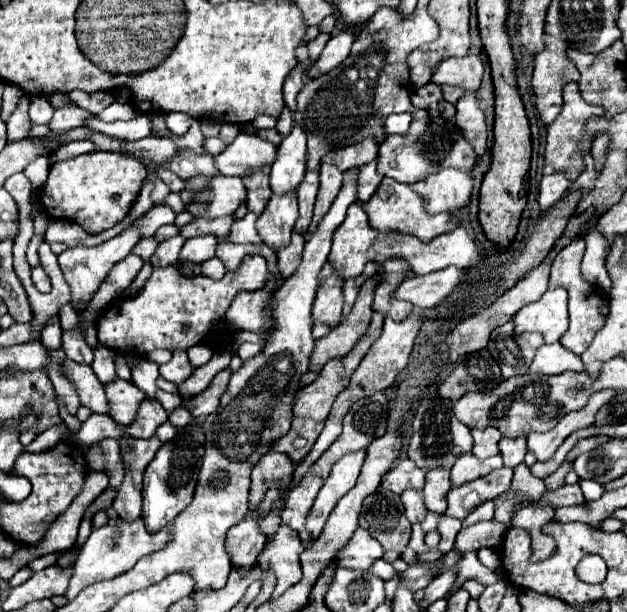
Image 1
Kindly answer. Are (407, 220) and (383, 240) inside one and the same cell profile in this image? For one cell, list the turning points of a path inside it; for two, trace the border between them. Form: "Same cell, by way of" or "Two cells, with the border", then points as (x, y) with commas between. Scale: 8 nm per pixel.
Two cells, with the border (363, 204), (368, 214), (370, 225), (374, 229), (409, 233), (419, 237), (420, 241), (426, 243), (433, 241), (436, 237), (454, 232), (463, 225)

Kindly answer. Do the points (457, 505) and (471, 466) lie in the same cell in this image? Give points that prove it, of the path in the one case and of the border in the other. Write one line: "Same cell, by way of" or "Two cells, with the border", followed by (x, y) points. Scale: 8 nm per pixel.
Two cells, with the border (453, 486), (460, 486), (464, 485), (464, 483), (475, 481), (503, 466)

